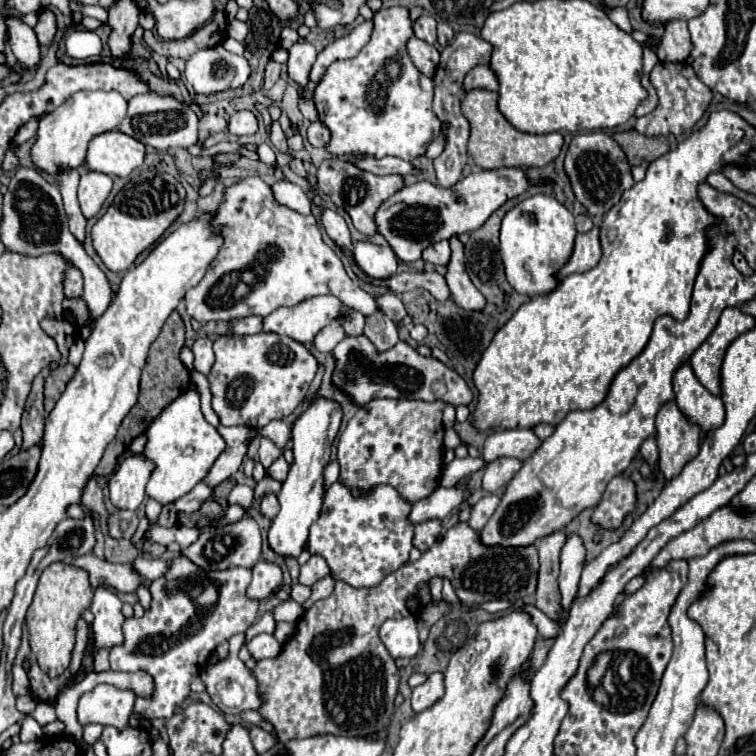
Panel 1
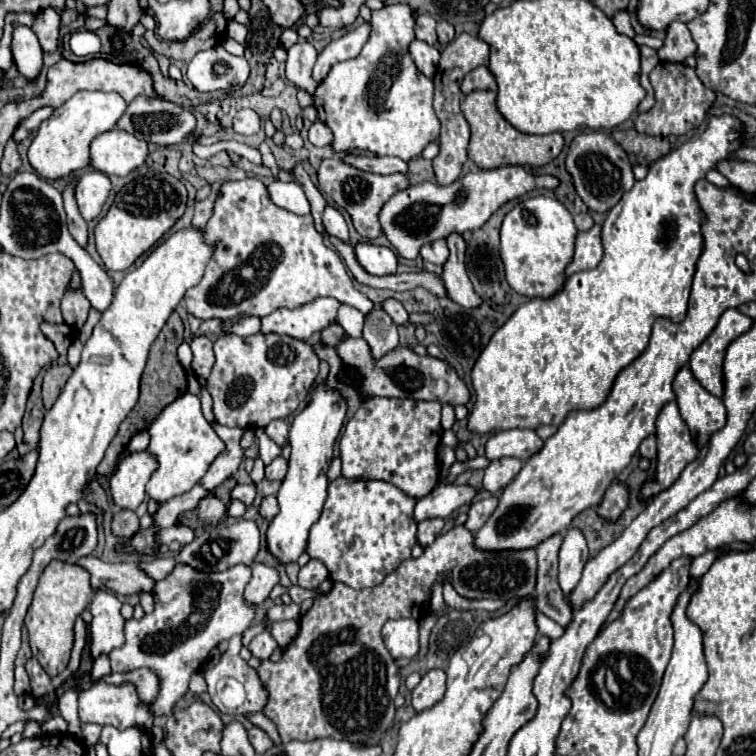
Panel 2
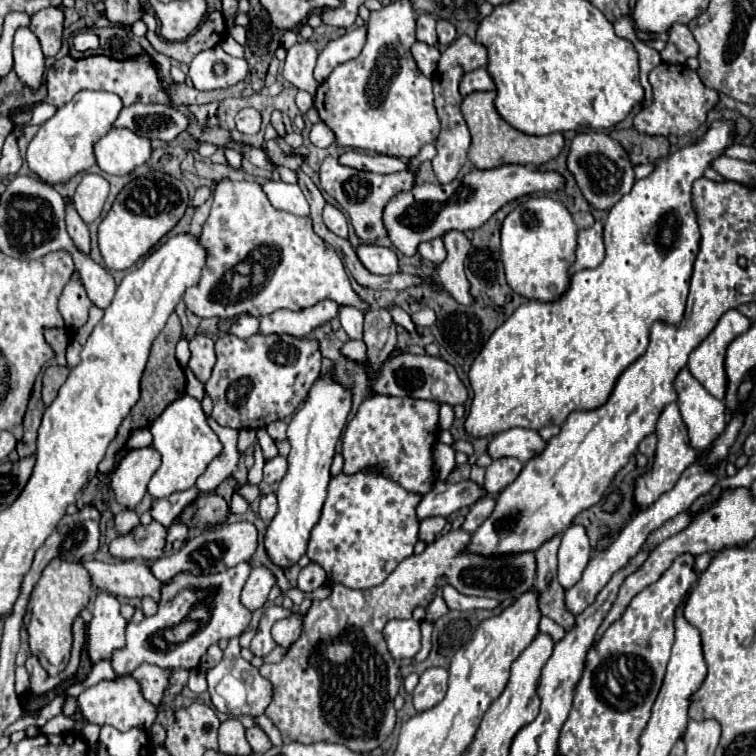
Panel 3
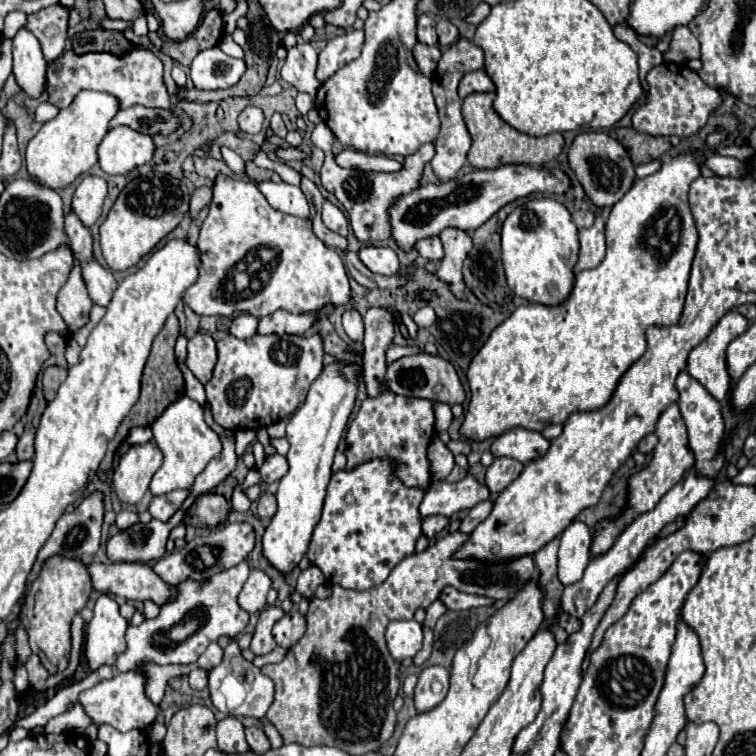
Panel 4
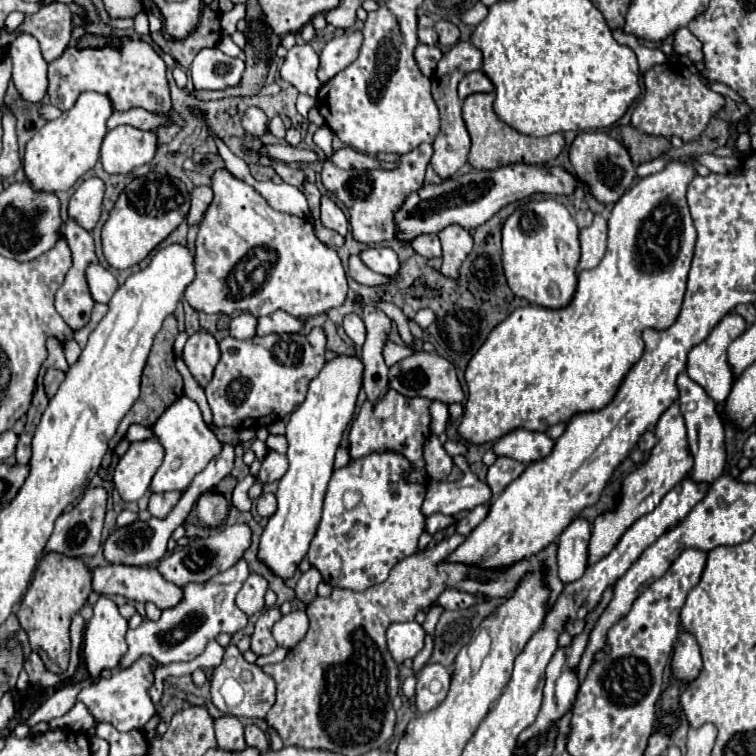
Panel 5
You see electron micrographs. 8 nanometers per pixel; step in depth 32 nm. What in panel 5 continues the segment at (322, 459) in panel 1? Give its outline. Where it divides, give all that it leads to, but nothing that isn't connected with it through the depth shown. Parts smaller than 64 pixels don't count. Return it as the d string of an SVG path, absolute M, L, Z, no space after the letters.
M340 354L332 358L308 384L306 400L292 412L286 424L286 458L290 466L278 482L278 510L268 518L258 544L258 560L264 562L280 580L288 580L294 576L300 560L308 552L312 538L316 536L322 518L326 486L334 470L334 454L340 446L346 428L352 422L362 380L364 364L358 356Z

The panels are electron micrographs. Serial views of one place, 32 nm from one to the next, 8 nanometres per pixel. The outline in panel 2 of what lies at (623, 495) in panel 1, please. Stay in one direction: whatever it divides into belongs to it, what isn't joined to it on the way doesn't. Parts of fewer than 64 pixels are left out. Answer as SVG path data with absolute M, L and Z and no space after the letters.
M612 482L612 486L604 494L604 500L598 508L598 514L602 514L608 520L616 520L620 516L620 512L626 508L626 502L628 502L626 486L622 486L618 482Z

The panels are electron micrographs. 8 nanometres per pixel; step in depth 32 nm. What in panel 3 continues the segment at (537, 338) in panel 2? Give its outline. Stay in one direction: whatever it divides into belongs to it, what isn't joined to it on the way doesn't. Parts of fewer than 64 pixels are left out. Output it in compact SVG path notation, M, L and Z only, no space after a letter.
M714 122L710 126L710 130L706 132L706 136L698 142L698 144L692 144L692 146L684 146L682 150L670 154L670 156L664 156L656 162L656 170L642 178L642 180L636 180L632 190L628 194L624 194L620 198L620 202L616 202L604 222L604 244L606 244L606 258L604 262L594 268L594 270L582 270L582 272L576 272L570 280L570 288L568 292L552 302L552 304L544 304L544 302L528 302L528 304L522 304L520 308L516 308L516 312L502 324L498 326L490 340L484 344L484 348L480 350L480 354L474 358L472 366L470 366L470 372L468 372L468 378L470 378L470 386L474 390L474 398L472 398L472 404L470 404L470 410L466 414L466 422L464 422L464 430L468 436L472 438L484 438L484 436L492 436L492 434L498 434L498 432L504 432L504 430L510 430L510 428L530 428L530 430L540 430L548 424L562 424L570 412L574 410L596 410L600 408L612 394L620 374L632 364L636 362L644 352L646 352L646 346L648 346L648 328L654 324L654 322L666 322L666 324L678 324L682 320L682 314L684 314L684 306L686 306L686 296L688 296L688 286L690 286L690 276L692 276L692 264L694 264L694 258L696 258L696 252L698 252L698 242L700 242L700 232L698 232L698 222L696 222L696 216L694 216L694 210L692 210L692 202L690 202L690 188L692 188L692 182L698 180L704 170L710 166L710 160L720 156L724 148L728 148L732 144L732 134L730 134L730 124L724 124L724 122Z

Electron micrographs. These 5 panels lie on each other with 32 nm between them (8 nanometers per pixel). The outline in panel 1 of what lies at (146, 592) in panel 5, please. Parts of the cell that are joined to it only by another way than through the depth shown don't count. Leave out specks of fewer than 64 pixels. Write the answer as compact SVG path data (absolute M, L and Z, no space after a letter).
M94 554L80 556L72 564L90 574L92 588L108 586L108 588L114 588L116 592L126 594L126 592L136 592L140 586L148 588L152 584L132 564L112 564Z

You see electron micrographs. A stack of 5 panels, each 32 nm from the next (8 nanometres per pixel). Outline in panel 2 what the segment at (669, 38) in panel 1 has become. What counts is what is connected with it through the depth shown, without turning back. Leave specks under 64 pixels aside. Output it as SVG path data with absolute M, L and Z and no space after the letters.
M672 22L666 30L664 46L658 50L662 62L684 62L696 54L696 42L684 22Z

